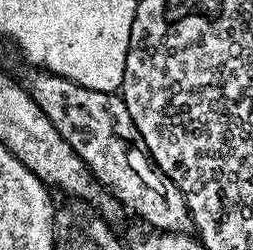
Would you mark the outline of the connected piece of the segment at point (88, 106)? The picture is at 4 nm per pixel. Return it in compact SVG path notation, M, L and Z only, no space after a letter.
M34 67L30 71L24 78L26 91L103 188L125 210L128 208L144 219L155 232L189 232L192 227L189 206L180 189L155 166L148 155L143 135L132 121L122 97L117 92L76 85L41 68Z

